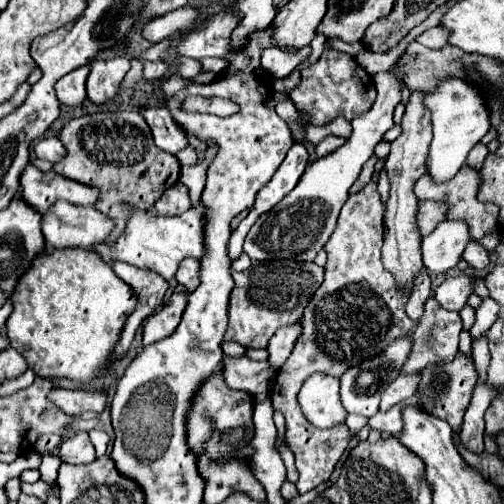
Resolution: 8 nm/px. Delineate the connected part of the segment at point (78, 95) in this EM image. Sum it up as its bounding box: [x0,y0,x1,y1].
[57,67,89,107]

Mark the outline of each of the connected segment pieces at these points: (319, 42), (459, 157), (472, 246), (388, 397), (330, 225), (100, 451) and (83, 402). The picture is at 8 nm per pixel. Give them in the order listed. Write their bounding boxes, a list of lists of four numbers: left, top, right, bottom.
[[295,33,326,71],[423,77,491,181],[463,239,489,269],[381,371,419,411],[245,67,403,261],[89,429,109,457],[49,389,107,417]]

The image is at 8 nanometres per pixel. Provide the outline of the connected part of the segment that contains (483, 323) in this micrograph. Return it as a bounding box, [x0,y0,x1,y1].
[469,299,501,339]

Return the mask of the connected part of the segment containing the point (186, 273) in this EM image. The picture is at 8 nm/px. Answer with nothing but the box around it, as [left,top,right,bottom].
[175,259,199,291]

